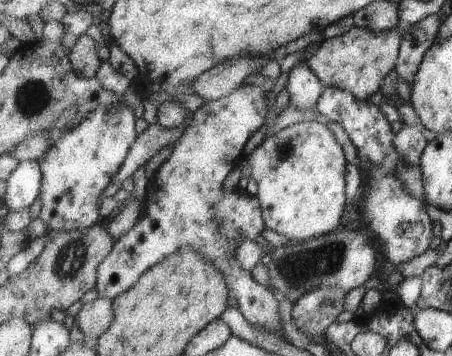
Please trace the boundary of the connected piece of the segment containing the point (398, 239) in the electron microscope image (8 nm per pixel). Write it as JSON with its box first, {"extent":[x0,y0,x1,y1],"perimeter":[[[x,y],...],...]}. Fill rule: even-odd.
{"extent":[315,85,434,268],"perimeter":[[[331,85],[326,87],[325,93],[321,95],[315,112],[325,121],[339,123],[359,149],[361,169],[365,175],[365,185],[362,187],[365,193],[363,222],[369,225],[375,237],[383,243],[381,251],[385,253],[387,261],[397,268],[402,263],[423,255],[431,247],[434,221],[427,213],[427,204],[407,193],[403,181],[398,178],[401,165],[398,162],[398,151],[393,143],[396,134],[393,133],[387,117],[381,113],[380,107],[370,101],[360,101],[353,96],[353,93]]]}

